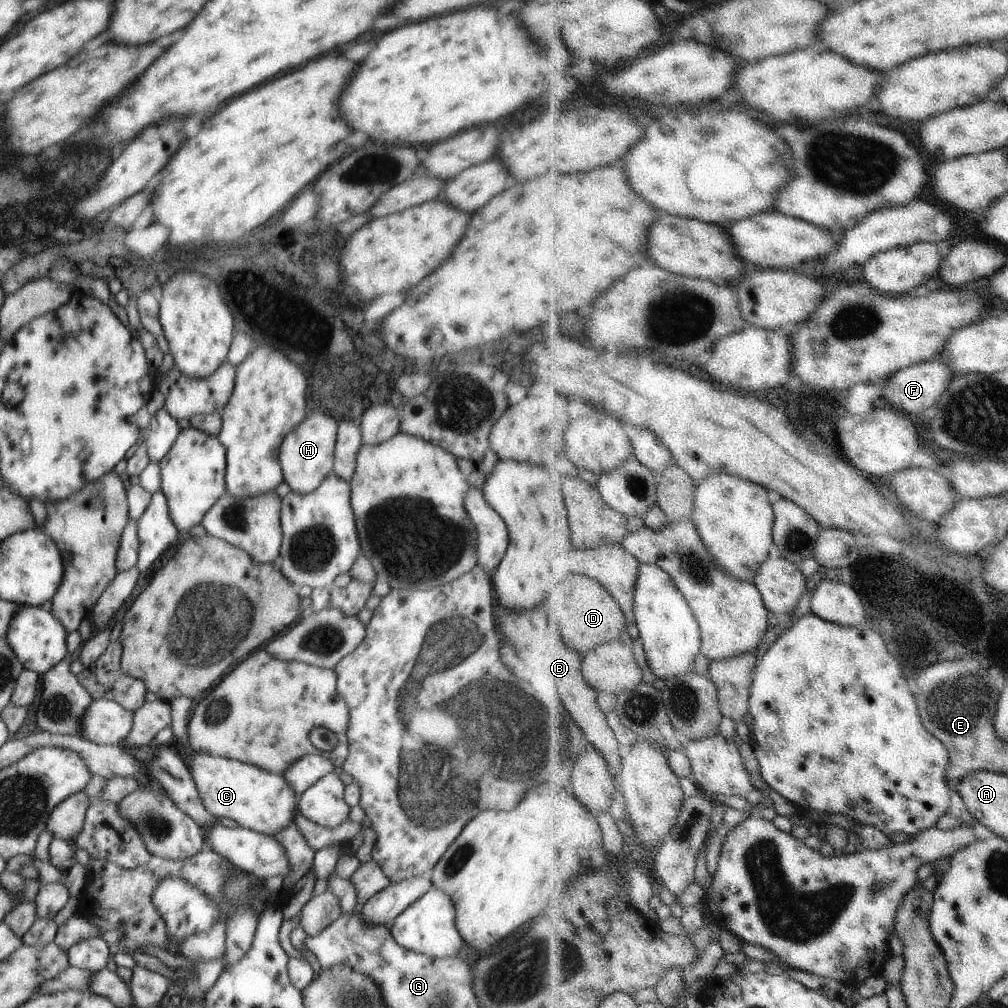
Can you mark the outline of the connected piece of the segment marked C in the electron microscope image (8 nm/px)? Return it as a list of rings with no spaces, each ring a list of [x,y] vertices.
[[[194,752],[190,758],[187,758],[185,764],[190,770],[190,775],[196,784],[196,789],[200,794],[204,807],[217,820],[229,818],[238,823],[239,826],[242,826],[242,828],[273,837],[278,832],[286,830],[286,826],[290,826],[298,818],[298,796],[282,774],[273,774],[258,766],[246,764],[238,760],[198,754],[198,752]]]

